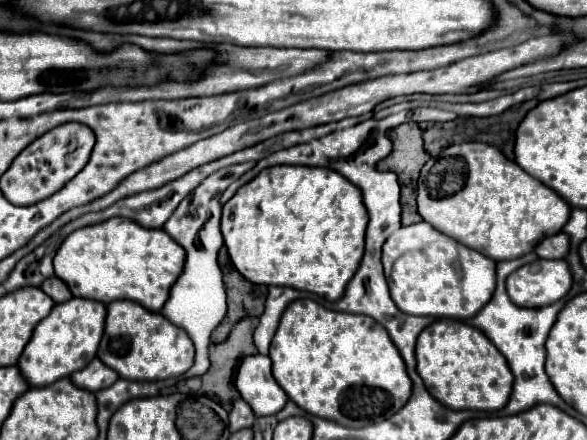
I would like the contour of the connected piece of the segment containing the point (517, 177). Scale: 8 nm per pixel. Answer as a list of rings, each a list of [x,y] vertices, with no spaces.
[[[458,143],[446,147],[438,157],[432,157],[420,171],[418,179],[418,213],[434,229],[454,237],[458,243],[476,249],[478,253],[506,261],[516,259],[532,251],[538,241],[560,233],[570,217],[570,205],[558,197],[552,189],[542,185],[538,179],[522,171],[514,161],[508,161],[496,147],[486,143]]]

